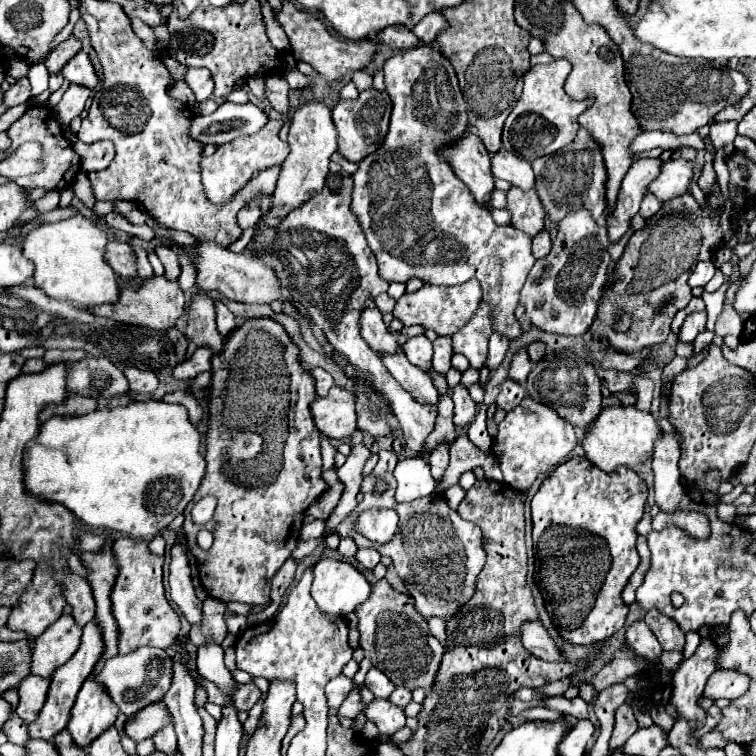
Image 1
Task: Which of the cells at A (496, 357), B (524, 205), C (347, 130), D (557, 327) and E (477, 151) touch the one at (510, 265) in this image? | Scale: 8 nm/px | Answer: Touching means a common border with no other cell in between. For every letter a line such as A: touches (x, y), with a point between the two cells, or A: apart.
A: touches (488, 343)
B: touches (522, 231)
C: touches (387, 128)
D: touches (525, 280)
E: touches (457, 175)

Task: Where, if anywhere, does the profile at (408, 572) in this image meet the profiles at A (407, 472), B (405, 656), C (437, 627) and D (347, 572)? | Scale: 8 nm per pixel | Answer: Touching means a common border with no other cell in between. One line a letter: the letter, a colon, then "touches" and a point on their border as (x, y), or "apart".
A: touches (397, 486)
B: touches (415, 606)
C: touches (437, 617)
D: apart

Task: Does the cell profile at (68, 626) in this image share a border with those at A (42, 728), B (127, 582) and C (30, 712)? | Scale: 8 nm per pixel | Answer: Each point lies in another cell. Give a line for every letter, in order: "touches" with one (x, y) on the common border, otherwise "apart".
A: touches (72, 655)
B: apart
C: touches (40, 675)

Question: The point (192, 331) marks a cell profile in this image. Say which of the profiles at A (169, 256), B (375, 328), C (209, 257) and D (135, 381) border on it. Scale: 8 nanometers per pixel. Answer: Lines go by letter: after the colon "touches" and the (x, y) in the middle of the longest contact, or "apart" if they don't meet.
A: apart
B: apart
C: touches (202, 291)
D: apart

